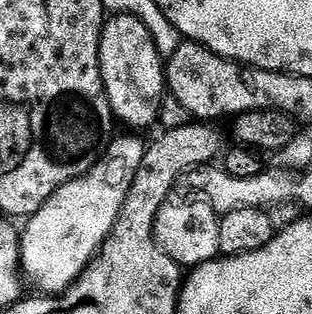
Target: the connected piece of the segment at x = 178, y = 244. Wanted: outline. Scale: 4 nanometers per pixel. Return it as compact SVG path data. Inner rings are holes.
M182 190L174 191L168 196L155 218L155 238L158 246L176 264L192 270L199 264L206 264L208 260L218 259L221 252L221 216L207 202L204 195L192 194L188 196Z

